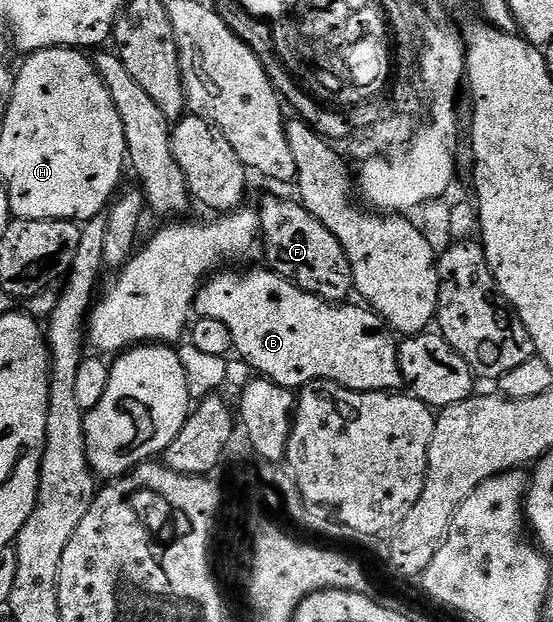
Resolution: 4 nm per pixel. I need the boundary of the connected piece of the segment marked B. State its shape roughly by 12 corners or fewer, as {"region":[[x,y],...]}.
{"region":[[275,270],[209,277],[199,317],[289,388],[404,386],[375,310]]}

